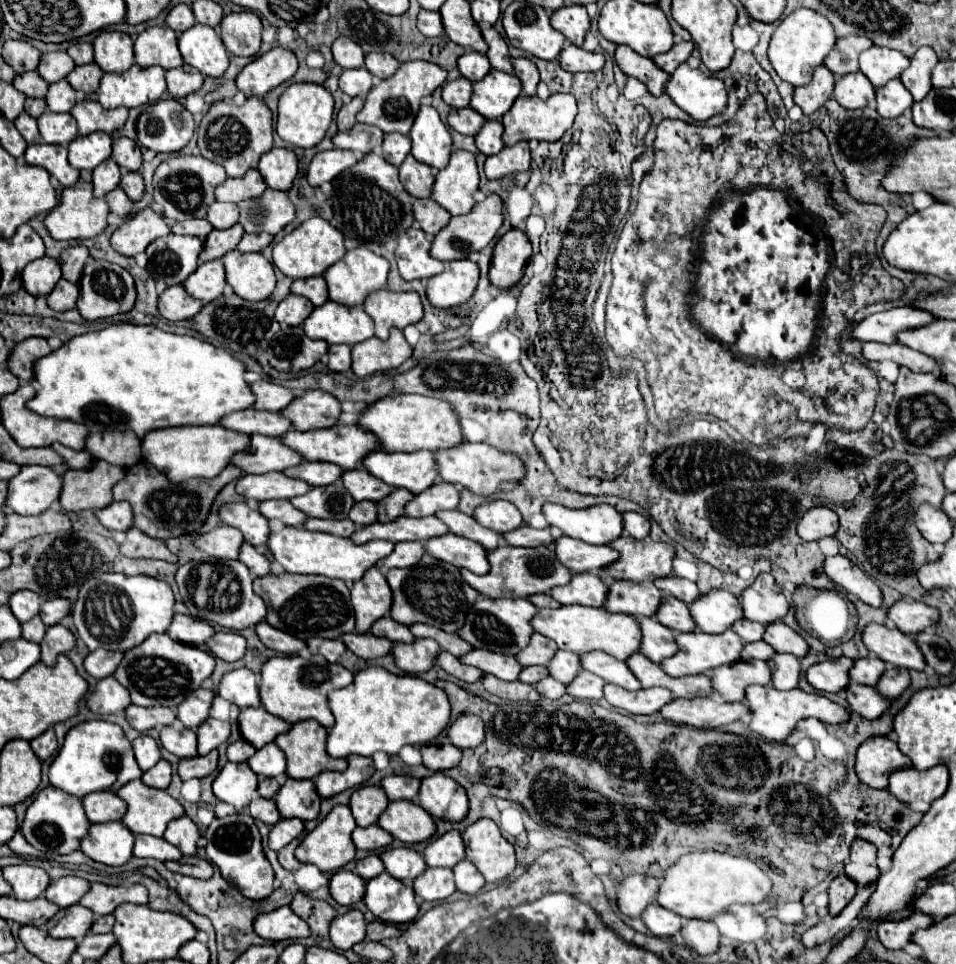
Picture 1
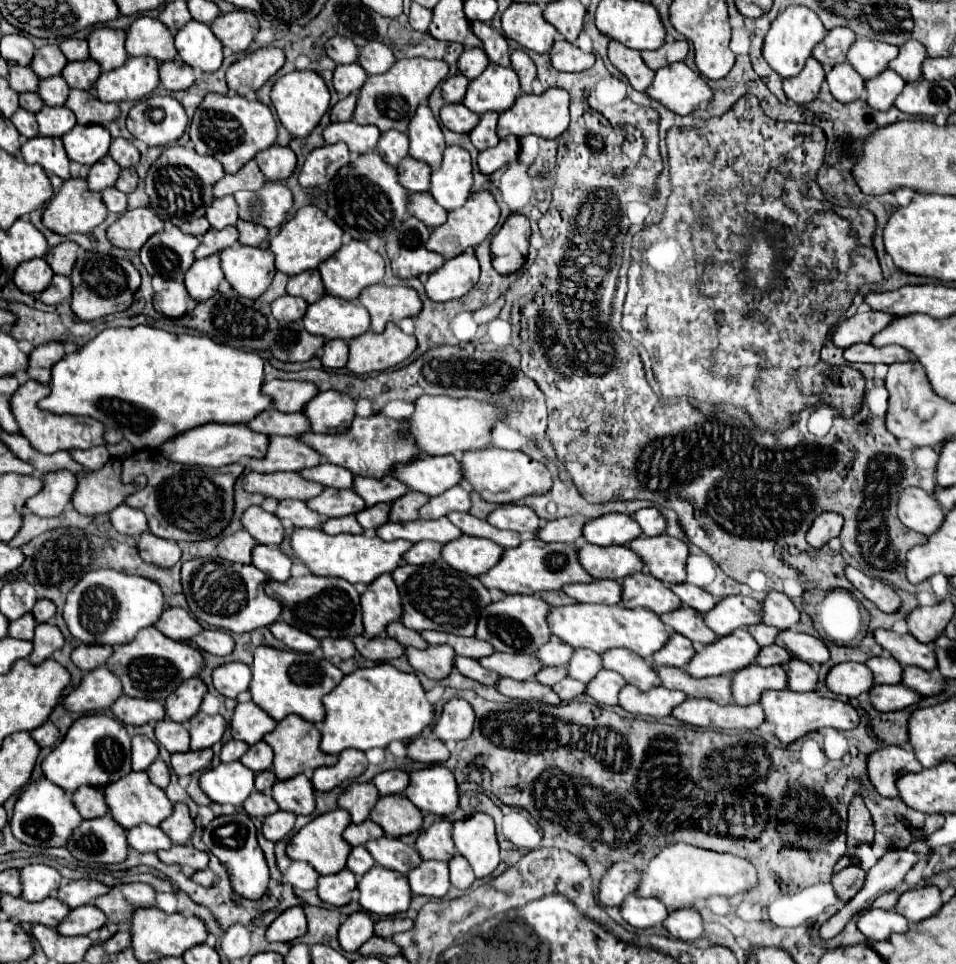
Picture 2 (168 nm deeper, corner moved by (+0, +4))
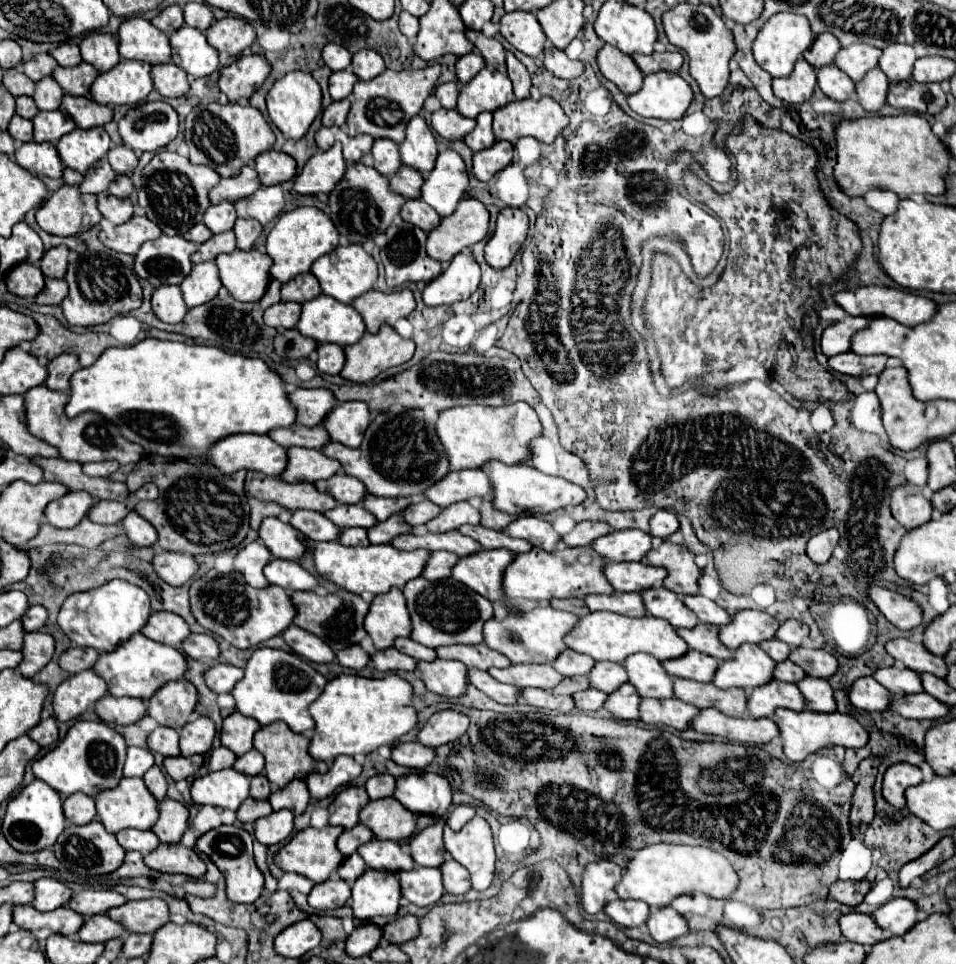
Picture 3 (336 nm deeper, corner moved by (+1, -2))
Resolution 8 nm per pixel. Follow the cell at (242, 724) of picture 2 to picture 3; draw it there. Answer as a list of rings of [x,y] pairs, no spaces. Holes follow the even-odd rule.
[[[233,712],[231,716],[227,716],[223,720],[221,726],[221,746],[229,748],[231,752],[235,752],[237,756],[243,756],[245,752],[249,752],[253,748],[253,734],[259,730],[261,726],[251,720],[249,716],[243,716],[239,712]]]

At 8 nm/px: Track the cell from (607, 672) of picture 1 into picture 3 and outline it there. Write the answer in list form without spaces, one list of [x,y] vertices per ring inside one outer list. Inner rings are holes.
[[[635,654],[625,660],[629,682],[641,698],[673,698],[673,676],[669,676],[659,660],[647,654]]]

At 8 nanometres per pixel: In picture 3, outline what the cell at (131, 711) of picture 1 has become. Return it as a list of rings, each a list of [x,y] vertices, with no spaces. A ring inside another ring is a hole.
[[[105,696],[105,700],[99,700],[93,710],[107,724],[123,724],[123,726],[127,726],[127,724],[135,724],[139,718],[143,718],[147,706],[139,698]]]

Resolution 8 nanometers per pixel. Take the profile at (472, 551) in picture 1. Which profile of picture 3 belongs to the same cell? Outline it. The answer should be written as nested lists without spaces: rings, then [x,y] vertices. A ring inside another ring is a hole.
[[[481,550],[461,558],[453,568],[453,578],[491,602],[503,602],[503,574],[513,558],[515,554],[507,550]]]

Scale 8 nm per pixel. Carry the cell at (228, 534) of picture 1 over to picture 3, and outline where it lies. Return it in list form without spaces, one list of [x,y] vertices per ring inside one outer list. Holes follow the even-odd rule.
[[[251,542],[247,544],[237,556],[235,556],[235,570],[241,572],[253,588],[267,588],[269,582],[263,574],[263,568],[267,562],[271,562],[271,552],[263,542]]]

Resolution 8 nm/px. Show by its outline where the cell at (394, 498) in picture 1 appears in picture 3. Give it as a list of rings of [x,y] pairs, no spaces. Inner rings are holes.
[[[423,500],[423,502],[413,504],[411,508],[407,508],[403,514],[405,514],[407,524],[411,524],[413,528],[417,528],[417,526],[427,524],[435,516],[439,516],[439,512],[441,512],[441,508],[437,504],[433,504],[431,500]]]

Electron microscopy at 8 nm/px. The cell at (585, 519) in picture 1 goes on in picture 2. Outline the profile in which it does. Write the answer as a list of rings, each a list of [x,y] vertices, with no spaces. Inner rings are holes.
[[[602,514],[600,518],[590,518],[584,524],[582,536],[596,546],[628,544],[630,540],[642,536],[640,526],[632,516],[626,514]]]

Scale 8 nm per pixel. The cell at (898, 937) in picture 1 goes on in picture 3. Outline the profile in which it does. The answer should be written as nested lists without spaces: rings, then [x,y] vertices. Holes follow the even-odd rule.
[[[859,912],[839,916],[839,926],[841,926],[841,934],[845,936],[845,940],[857,942],[857,944],[867,946],[867,948],[885,940],[885,938],[889,938],[889,934],[885,930],[881,930],[873,922],[871,916],[859,914]]]

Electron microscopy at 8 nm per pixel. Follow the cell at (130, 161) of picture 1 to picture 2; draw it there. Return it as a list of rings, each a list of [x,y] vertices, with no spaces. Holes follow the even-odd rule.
[[[126,138],[112,140],[110,156],[120,164],[120,168],[134,168],[140,162],[138,148],[130,140],[126,140]]]

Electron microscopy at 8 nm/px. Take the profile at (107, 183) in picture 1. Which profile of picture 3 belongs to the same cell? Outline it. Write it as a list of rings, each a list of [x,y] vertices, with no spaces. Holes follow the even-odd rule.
[[[103,158],[87,170],[85,180],[79,184],[79,190],[85,194],[99,194],[105,192],[113,180],[115,180],[115,172],[109,166],[107,158]]]

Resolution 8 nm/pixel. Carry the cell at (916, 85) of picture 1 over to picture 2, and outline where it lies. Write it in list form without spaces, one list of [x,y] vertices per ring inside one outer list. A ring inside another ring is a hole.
[[[908,40],[900,46],[900,54],[890,62],[890,68],[904,78],[904,82],[920,82],[924,76],[920,74],[920,66],[926,60],[926,50],[920,42]]]

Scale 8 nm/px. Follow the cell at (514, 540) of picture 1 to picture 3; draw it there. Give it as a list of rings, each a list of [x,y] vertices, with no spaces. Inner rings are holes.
[[[579,522],[573,532],[563,536],[563,542],[567,546],[589,546],[593,544],[593,540],[605,536],[611,532],[611,526],[603,524],[603,522]]]

